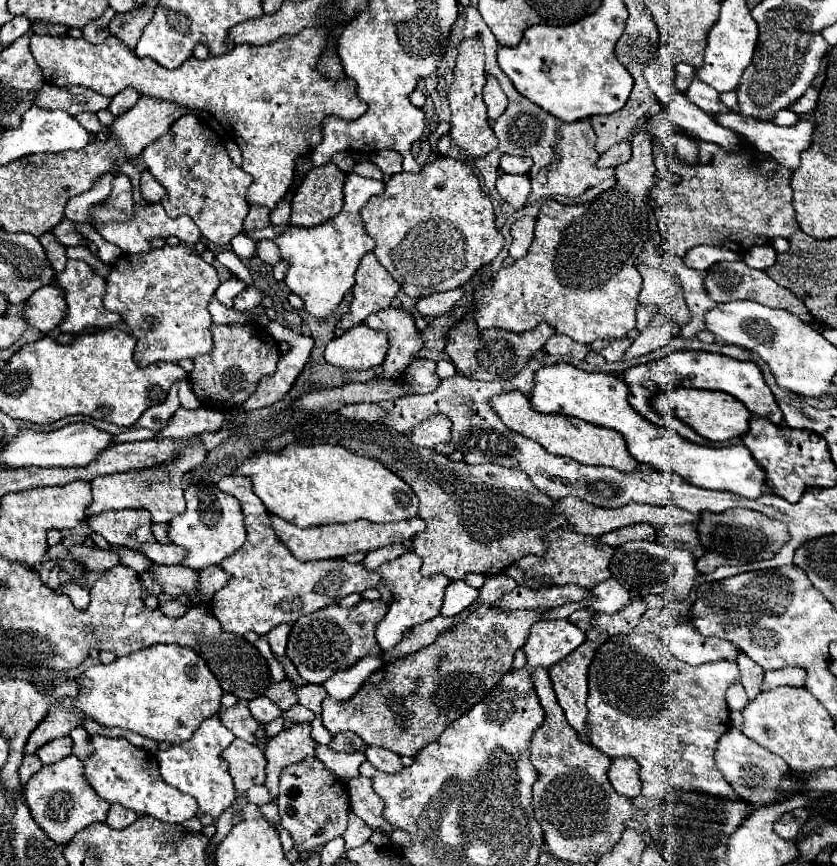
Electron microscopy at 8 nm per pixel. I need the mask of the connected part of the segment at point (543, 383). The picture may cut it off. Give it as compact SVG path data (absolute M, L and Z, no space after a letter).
M555 363L549 367L541 367L535 373L533 381L535 385L529 399L535 411L561 413L589 421L599 427L615 429L623 435L629 453L639 463L651 465L653 469L677 473L697 487L731 491L747 499L757 499L765 491L765 473L755 463L755 459L743 443L729 447L707 447L691 443L667 427L653 425L629 405L627 385L609 373L587 373L583 369L573 367L571 363Z

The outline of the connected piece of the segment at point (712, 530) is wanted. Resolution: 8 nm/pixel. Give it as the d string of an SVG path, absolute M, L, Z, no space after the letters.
M729 509L725 513L701 513L697 523L699 539L705 547L705 555L697 559L699 573L711 573L719 565L743 565L747 561L763 561L773 557L783 543L789 541L787 525L769 519L753 509Z

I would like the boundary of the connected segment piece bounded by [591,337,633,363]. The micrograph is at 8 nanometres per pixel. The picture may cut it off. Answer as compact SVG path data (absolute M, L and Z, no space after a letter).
M623 337L623 339L601 339L601 341L593 341L591 347L597 353L603 353L603 357L611 363L611 361L621 361L625 357L625 351L631 347L631 339Z

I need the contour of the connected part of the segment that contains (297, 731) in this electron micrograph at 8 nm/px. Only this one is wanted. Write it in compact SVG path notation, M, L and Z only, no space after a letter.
M297 723L267 743L265 757L267 757L267 779L265 785L273 795L279 793L279 773L289 763L297 763L297 759L305 759L315 755L313 753L315 741L309 733L309 723Z

